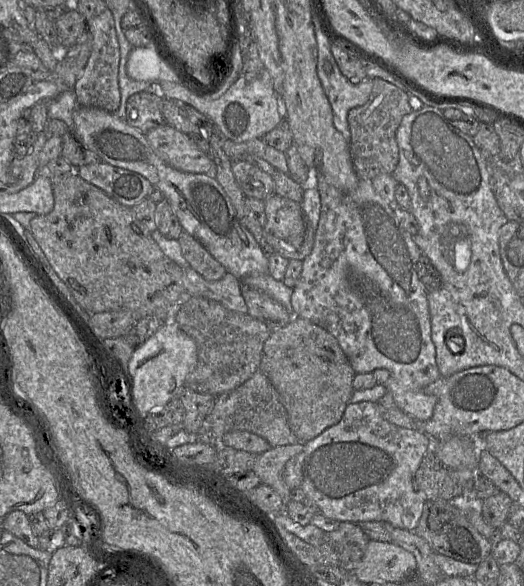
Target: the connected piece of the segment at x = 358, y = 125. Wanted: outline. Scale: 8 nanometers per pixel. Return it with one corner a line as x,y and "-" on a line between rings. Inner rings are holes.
381,79
372,80
372,91
369,101
351,109
347,116
351,140
349,149
355,171
360,179
372,180
381,173
391,174
399,160
399,150
396,141
396,131
402,118
424,106
415,96
410,96
405,90

